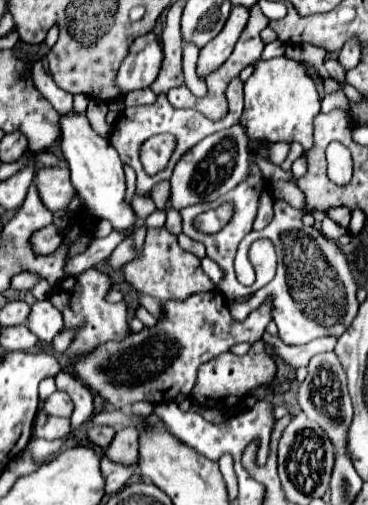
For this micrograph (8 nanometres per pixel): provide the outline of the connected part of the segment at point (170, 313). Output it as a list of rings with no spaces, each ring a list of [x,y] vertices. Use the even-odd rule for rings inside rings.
[[[218,290],[192,294],[186,300],[168,300],[162,306],[162,318],[156,326],[144,326],[140,332],[130,332],[122,340],[104,342],[90,354],[74,358],[72,372],[118,410],[140,400],[156,406],[174,402],[180,394],[190,396],[202,364],[230,352],[234,344],[262,340],[266,326],[272,322],[272,310],[274,302],[266,298],[244,322],[236,322],[230,316],[228,300]]]

